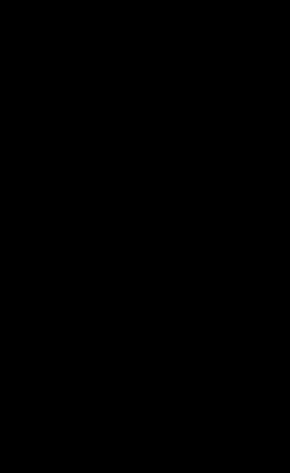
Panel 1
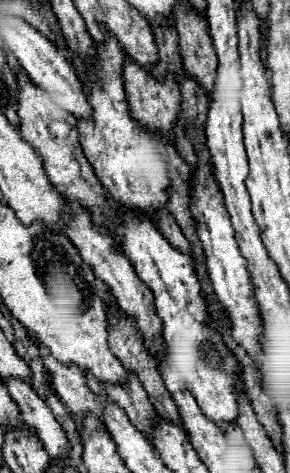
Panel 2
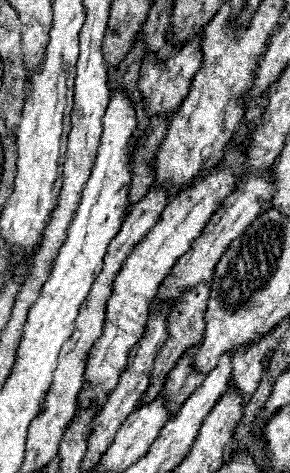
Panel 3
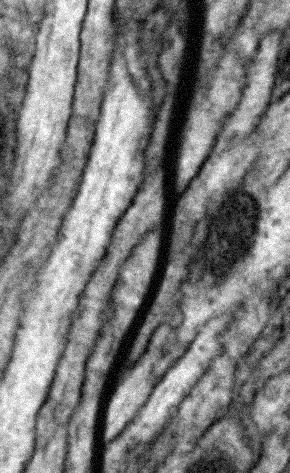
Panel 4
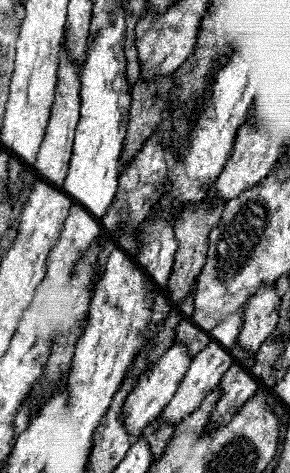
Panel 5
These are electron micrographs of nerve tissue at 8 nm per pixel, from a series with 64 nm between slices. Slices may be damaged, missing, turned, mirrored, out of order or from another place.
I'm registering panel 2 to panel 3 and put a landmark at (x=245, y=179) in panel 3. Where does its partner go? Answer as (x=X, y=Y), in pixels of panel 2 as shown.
(x=65, y=179)

